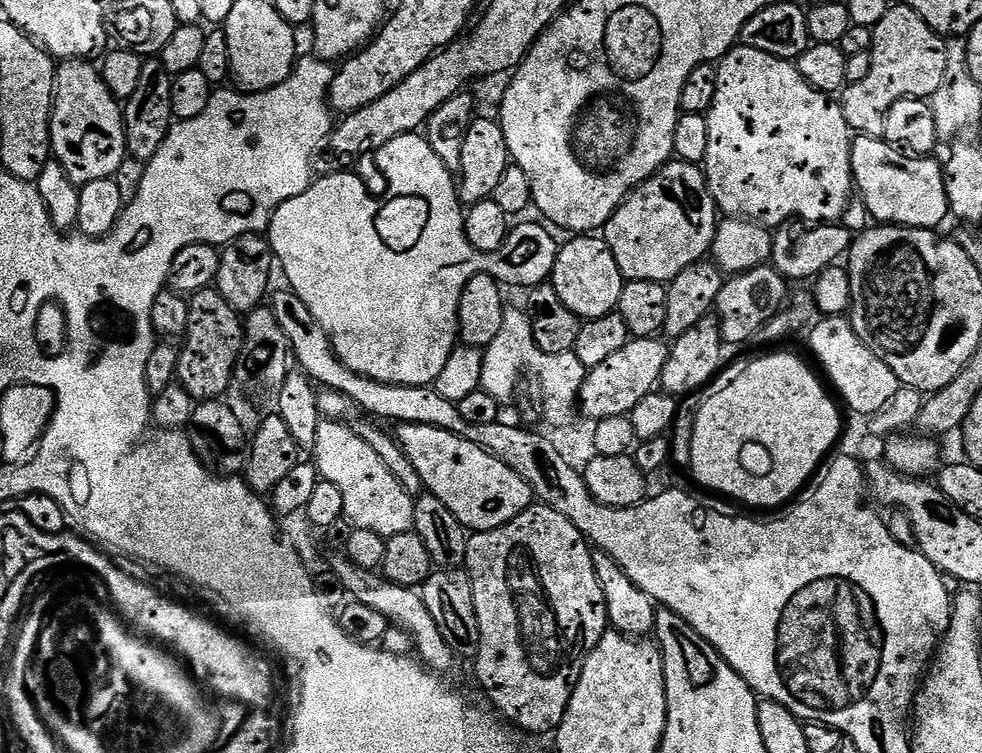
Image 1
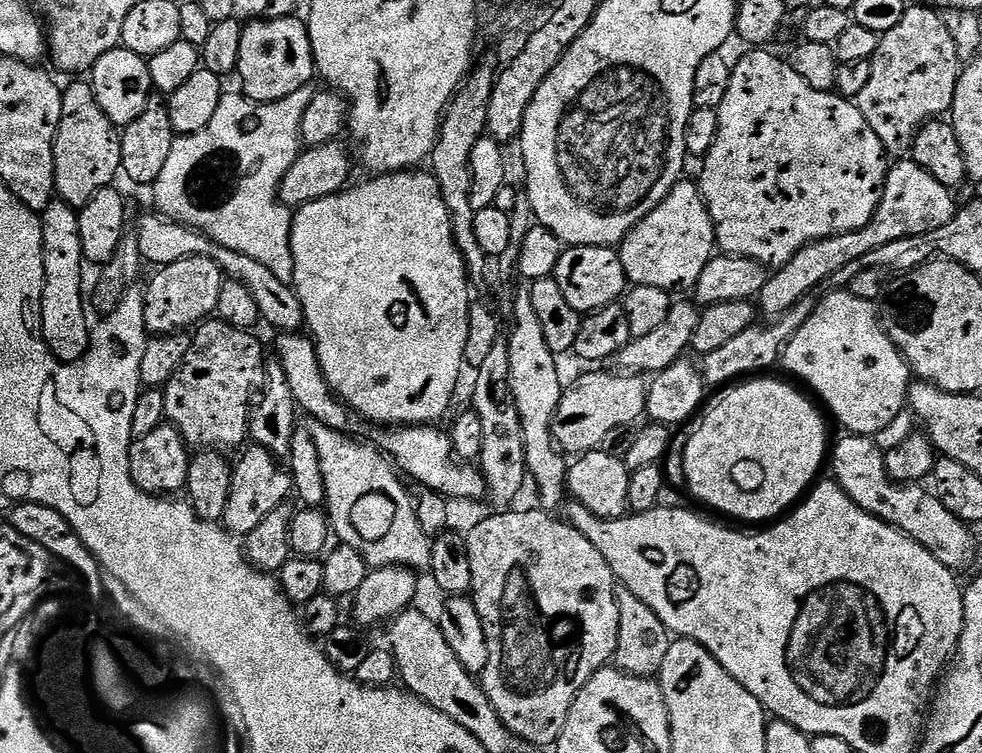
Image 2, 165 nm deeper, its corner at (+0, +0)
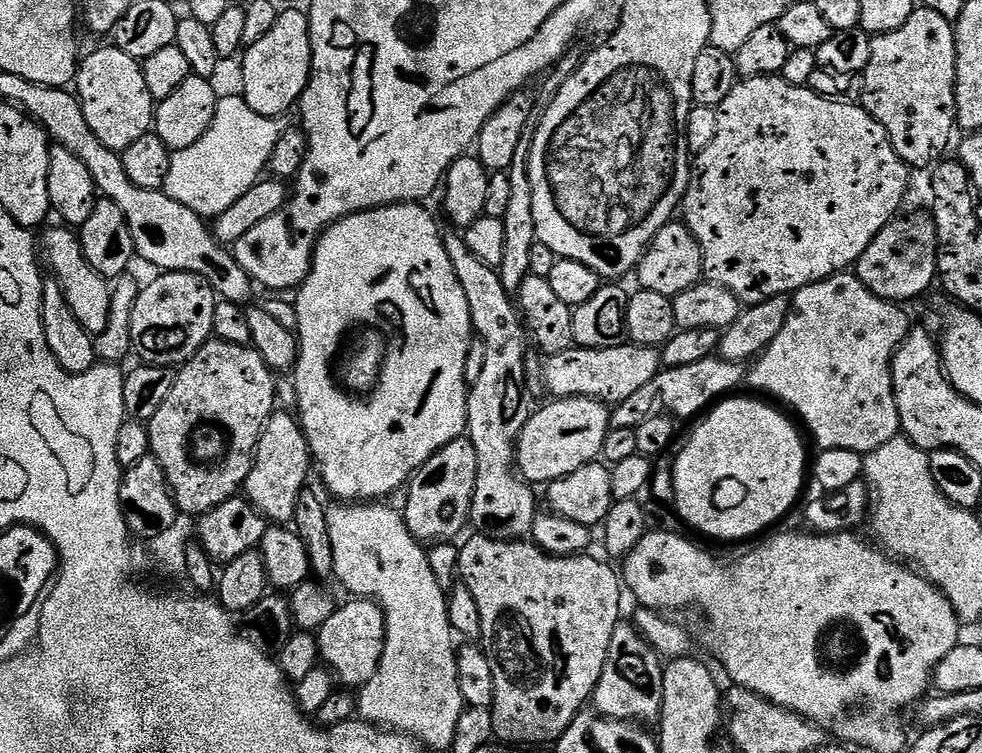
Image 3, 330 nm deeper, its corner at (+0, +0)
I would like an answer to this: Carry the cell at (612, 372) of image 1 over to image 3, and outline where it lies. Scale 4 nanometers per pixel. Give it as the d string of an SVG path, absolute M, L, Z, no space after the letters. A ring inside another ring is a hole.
M565 396L551 401L529 415L516 444L516 466L533 486L547 485L582 466L593 463L603 453L609 430L609 405L590 396Z

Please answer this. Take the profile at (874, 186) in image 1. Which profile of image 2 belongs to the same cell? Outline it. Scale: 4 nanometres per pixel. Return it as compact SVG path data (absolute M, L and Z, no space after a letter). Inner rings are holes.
M904 158L901 164L893 163L880 190L880 201L872 221L857 232L832 236L828 240L816 240L798 250L798 254L794 254L790 262L786 262L769 275L758 297L759 311L763 315L765 312L770 316L768 318L784 316L791 307L812 292L811 288L820 288L836 270L841 270L842 266L870 254L870 250L878 250L878 246L886 246L886 242L924 236L927 232L946 226L946 222L954 219L958 211L958 203L956 204L952 196L955 195L949 188L942 186L938 178L926 174L926 170L922 170L922 166L918 166L911 158Z

